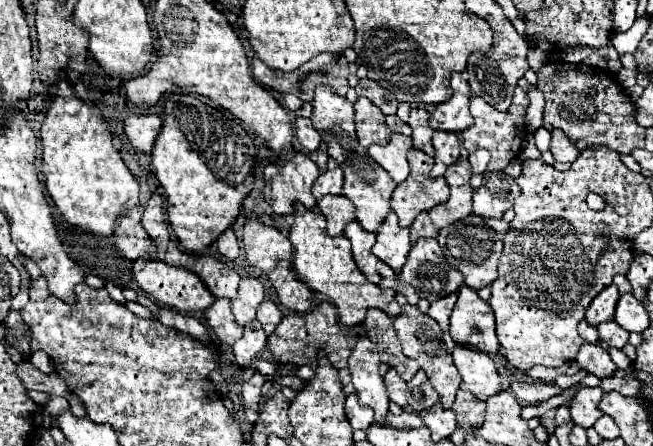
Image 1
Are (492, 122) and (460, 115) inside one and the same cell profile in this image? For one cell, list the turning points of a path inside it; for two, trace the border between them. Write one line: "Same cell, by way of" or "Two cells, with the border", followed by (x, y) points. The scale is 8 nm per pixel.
Two cells, with the border (460, 134), (463, 131), (466, 131), (468, 128), (470, 128), (470, 126), (474, 125), (474, 119), (469, 109), (469, 105), (473, 96)

